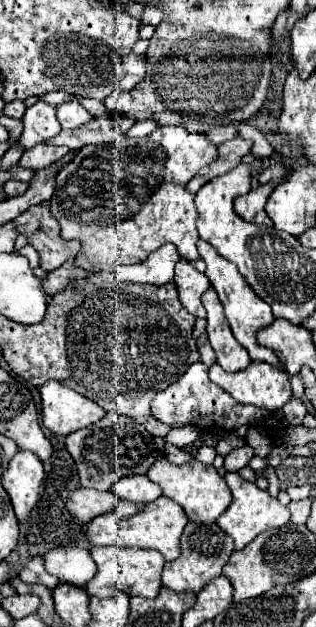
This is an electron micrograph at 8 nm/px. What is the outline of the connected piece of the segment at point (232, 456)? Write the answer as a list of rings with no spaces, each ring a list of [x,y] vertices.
[[[244,445],[244,447],[240,447],[240,449],[234,449],[232,453],[226,455],[226,459],[224,459],[224,469],[226,469],[226,471],[240,471],[242,467],[246,467],[246,465],[250,463],[252,457],[254,457],[254,451],[252,451],[248,445]]]

